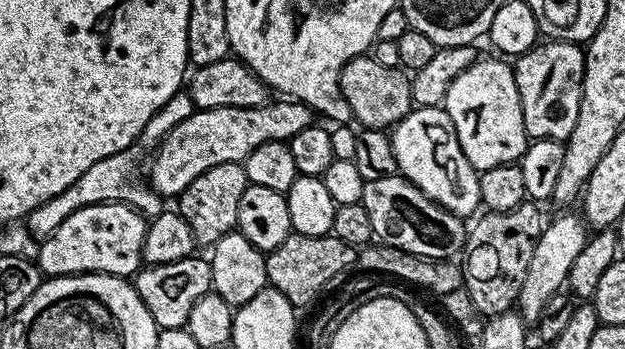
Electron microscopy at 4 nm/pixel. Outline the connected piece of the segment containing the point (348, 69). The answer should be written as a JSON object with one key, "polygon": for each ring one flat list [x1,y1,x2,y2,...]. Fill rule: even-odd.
{"polygon":[[369,54,358,56,342,66,338,92,348,105,353,122,366,129,390,129,402,122,415,106,410,92,411,76,405,70,384,69]]}

